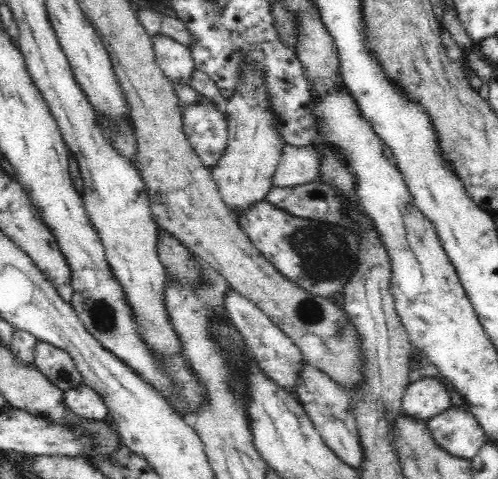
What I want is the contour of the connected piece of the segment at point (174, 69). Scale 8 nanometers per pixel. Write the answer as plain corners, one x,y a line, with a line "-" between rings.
151,36
155,58
173,84
190,84
195,68
191,49
166,36

